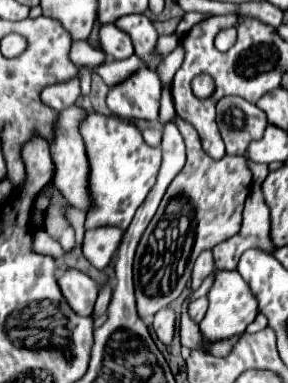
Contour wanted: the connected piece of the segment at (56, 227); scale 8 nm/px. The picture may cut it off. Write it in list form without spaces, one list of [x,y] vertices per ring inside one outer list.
[[[53,180],[47,182],[47,186],[35,196],[39,198],[41,194],[47,194],[49,196],[49,206],[45,210],[45,232],[55,238],[63,250],[71,250],[75,246],[75,232],[73,232],[73,226],[69,224],[67,220],[67,210],[69,210],[69,202],[63,200],[63,196],[59,194],[59,190],[55,190],[53,186]]]

